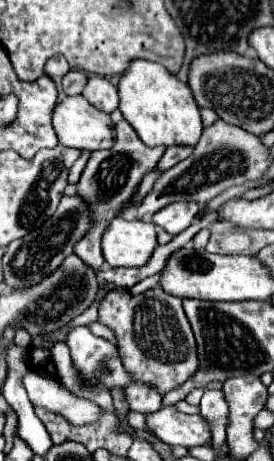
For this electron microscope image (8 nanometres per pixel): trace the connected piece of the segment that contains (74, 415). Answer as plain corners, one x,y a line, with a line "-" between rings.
28,372
23,376
23,385
33,405
63,415
71,425
97,421
101,413
101,407
97,407
95,403
73,397
58,379
47,379
35,372

